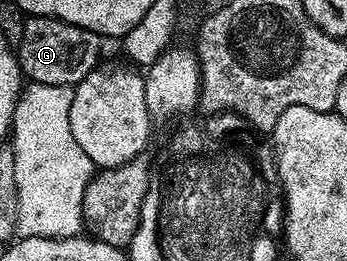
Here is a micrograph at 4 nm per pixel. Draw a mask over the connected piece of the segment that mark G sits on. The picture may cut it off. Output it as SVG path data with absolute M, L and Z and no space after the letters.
M32 16L26 20L24 38L16 45L16 55L27 81L73 86L98 67L103 59L102 44L103 37L95 32L85 32L80 26L72 26L51 16Z

